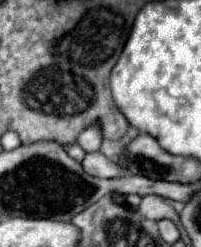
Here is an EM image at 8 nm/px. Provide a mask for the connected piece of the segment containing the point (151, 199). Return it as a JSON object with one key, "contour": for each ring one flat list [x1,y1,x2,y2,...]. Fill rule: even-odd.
{"contour":[[148,195,140,201,138,209,136,209,142,217,148,217,152,221,160,221,160,219,170,219,174,221,178,227,180,227,180,219,178,219,178,213,162,199,162,197,156,197,156,195]]}

